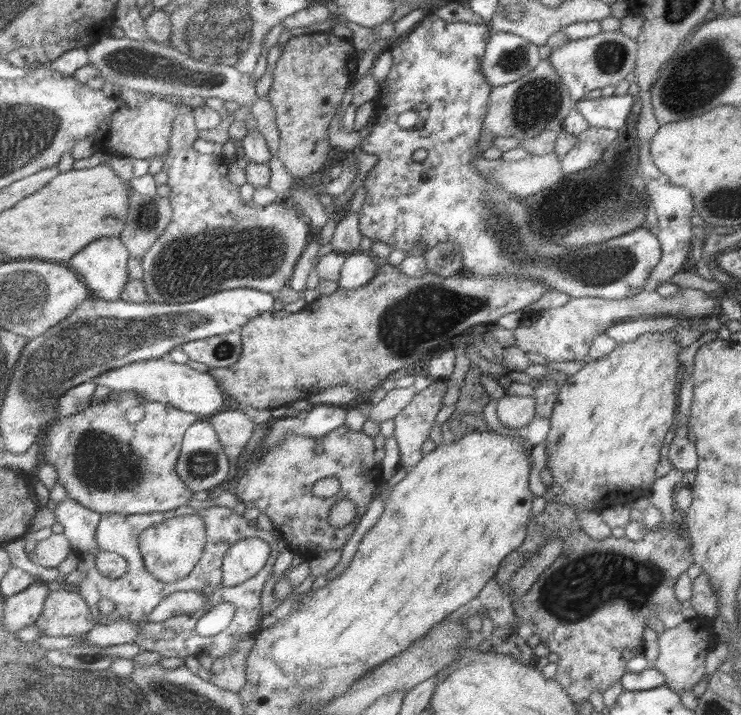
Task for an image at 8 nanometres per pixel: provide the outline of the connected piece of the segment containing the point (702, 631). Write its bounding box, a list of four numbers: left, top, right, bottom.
[651,616,718,694]

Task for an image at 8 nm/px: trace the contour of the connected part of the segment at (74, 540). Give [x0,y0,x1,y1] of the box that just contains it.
[56,497,103,554]

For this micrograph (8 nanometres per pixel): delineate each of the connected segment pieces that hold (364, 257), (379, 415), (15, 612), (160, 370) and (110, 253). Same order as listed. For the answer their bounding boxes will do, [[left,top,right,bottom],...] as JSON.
[[338,250,381,289],[370,387,419,425],[5,578,50,634],[92,357,228,419],[70,236,130,301]]

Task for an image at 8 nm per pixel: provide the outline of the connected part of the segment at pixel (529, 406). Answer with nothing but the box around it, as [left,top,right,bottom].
[495,395,535,430]

